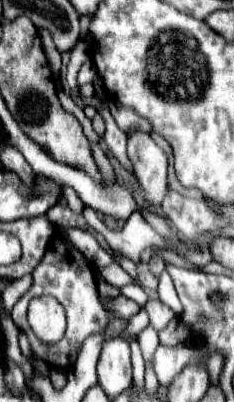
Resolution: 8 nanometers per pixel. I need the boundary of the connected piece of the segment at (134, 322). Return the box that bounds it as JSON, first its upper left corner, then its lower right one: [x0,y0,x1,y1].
[119,309,148,340]

